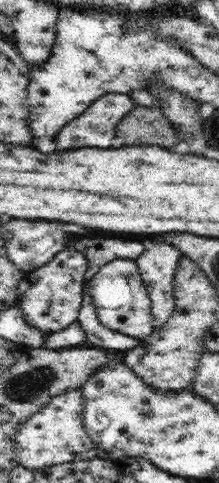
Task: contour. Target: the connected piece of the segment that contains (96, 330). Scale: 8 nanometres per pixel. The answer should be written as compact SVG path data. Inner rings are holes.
M88 287L84 288L79 313L77 321L86 332L87 344L90 344L91 347L94 345L94 347L113 349L119 353L122 351L123 354L125 351L136 348L142 343L138 339L123 335L102 325L102 322L98 319Z

